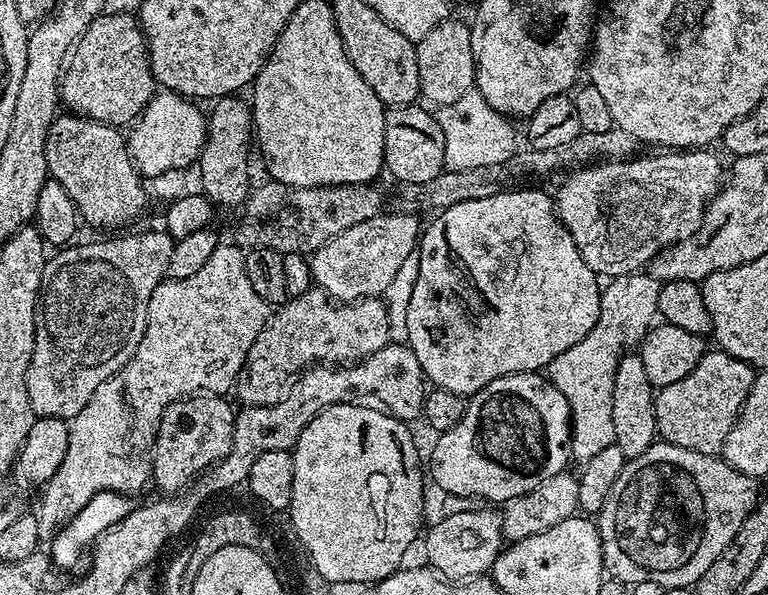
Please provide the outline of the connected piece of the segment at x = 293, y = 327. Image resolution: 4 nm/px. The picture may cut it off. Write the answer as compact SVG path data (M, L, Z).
M313 286L306 294L289 298L269 315L266 326L254 338L254 346L250 346L244 369L234 385L234 396L244 406L275 401L279 380L287 381L317 364L347 366L362 362L389 342L388 311L383 299L365 296L363 300L337 302Z

